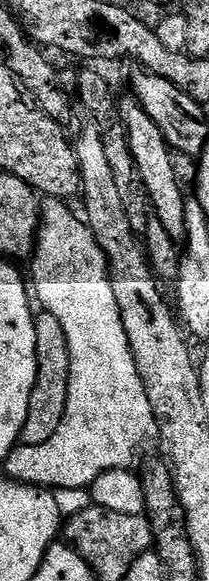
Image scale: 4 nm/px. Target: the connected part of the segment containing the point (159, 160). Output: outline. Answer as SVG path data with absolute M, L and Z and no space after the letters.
M133 96L124 97L119 101L118 113L120 121L126 135L128 144L132 148L132 156L136 160L136 168L140 168L140 178L144 180L146 191L150 194L150 204L153 217L164 224L164 229L168 231L168 236L176 240L186 237L186 204L187 195L182 195L182 186L178 183L178 170L174 167L175 155L172 153L164 132L156 128L156 120L144 112L144 108L139 104L137 98Z

